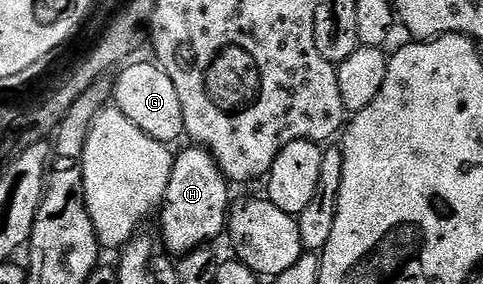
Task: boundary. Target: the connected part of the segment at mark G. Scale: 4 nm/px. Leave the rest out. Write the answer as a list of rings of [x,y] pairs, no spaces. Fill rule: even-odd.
[[[131,61],[118,72],[119,80],[113,83],[113,103],[118,107],[141,133],[149,133],[153,141],[175,145],[180,138],[184,138],[183,114],[181,113],[181,100],[177,97],[177,88],[165,73],[158,62],[135,63]]]

